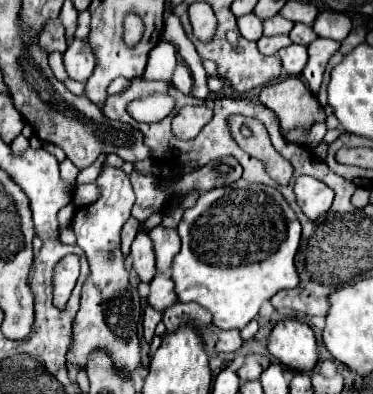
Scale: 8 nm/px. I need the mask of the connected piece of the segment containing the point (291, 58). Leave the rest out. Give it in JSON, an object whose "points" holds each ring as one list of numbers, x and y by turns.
{"points":[[290,45,286,49,282,49,280,53,280,61,282,61,282,67,288,75,300,75,306,61,308,61,308,53,306,53,306,47,304,45]]}

